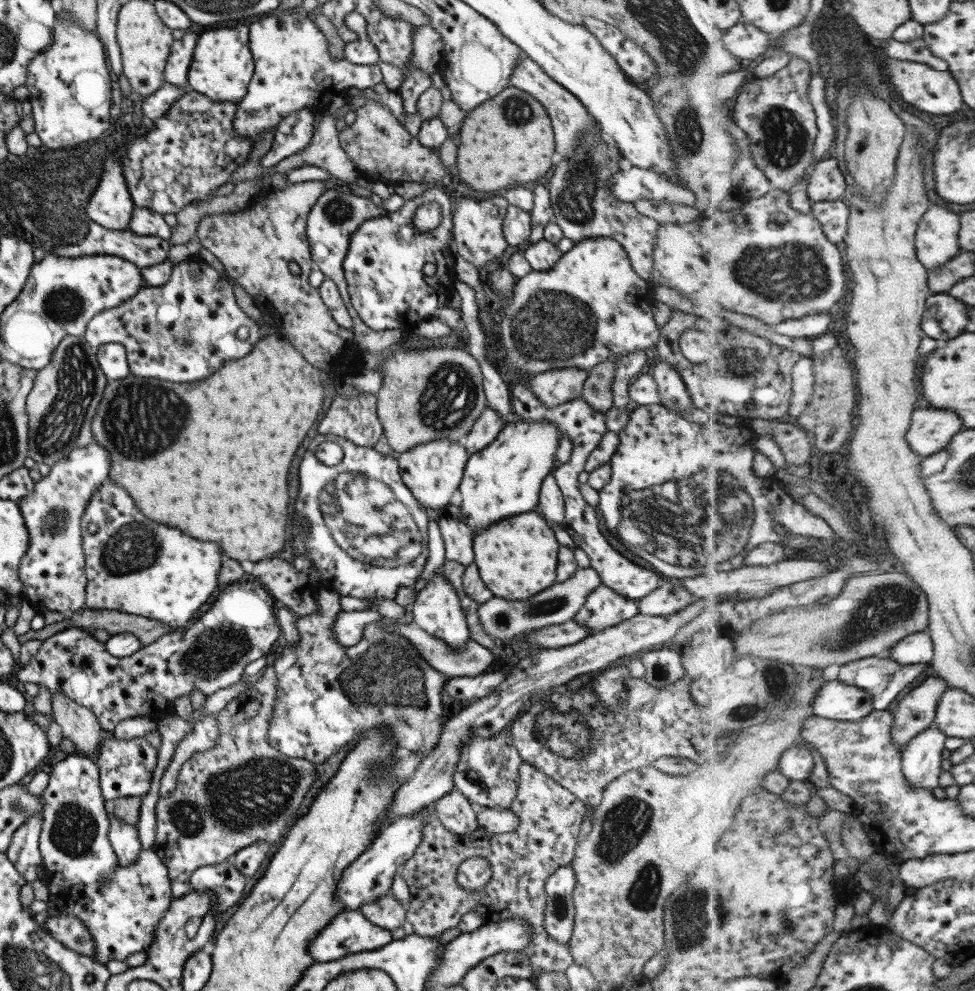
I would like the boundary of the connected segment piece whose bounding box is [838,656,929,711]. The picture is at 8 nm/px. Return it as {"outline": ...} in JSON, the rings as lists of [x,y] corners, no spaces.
{"outline":[[[872,656],[842,665],[838,678],[845,684],[859,686],[871,692],[875,710],[885,711],[897,700],[897,696],[901,696],[907,690],[907,686],[921,680],[927,670],[929,670],[929,663],[903,665],[891,657]]]}

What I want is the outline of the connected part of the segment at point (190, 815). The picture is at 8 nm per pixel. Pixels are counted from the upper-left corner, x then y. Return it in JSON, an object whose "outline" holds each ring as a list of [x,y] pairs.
{"outline":[[[265,667],[261,674],[259,674],[253,683],[250,684],[249,688],[241,690],[235,698],[231,698],[225,704],[225,706],[216,713],[216,722],[218,725],[219,735],[215,746],[205,750],[204,752],[197,752],[194,756],[187,758],[179,767],[179,772],[176,775],[174,781],[173,792],[165,798],[158,798],[155,803],[155,820],[156,820],[156,832],[154,846],[151,849],[152,852],[163,862],[163,865],[167,871],[167,877],[169,877],[170,884],[170,896],[172,898],[181,898],[183,894],[187,894],[191,890],[190,876],[191,873],[199,868],[210,865],[218,864],[219,862],[225,861],[235,855],[241,848],[246,848],[249,844],[255,842],[267,842],[271,845],[278,842],[285,831],[287,830],[288,824],[290,824],[294,818],[299,814],[299,804],[302,803],[307,790],[314,782],[316,778],[316,766],[311,765],[307,760],[288,758],[283,754],[275,751],[267,741],[268,727],[270,726],[270,718],[272,717],[273,702],[277,698],[277,681],[274,667]]]}

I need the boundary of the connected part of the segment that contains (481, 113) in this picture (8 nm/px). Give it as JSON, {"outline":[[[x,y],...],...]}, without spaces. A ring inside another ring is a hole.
{"outline":[[[507,86],[471,109],[462,122],[465,124],[461,124],[459,130],[455,162],[460,186],[468,185],[477,192],[495,192],[501,188],[511,189],[537,182],[539,178],[549,175],[553,164],[551,154],[555,150],[551,123],[539,102],[528,93]]]}

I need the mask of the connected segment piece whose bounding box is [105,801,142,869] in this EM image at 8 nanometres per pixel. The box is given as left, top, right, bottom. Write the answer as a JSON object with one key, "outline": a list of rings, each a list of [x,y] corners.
{"outline":[[[111,801],[105,802],[106,815],[109,821],[108,841],[118,859],[118,865],[126,868],[134,864],[137,856],[141,852],[139,838],[137,838],[136,826],[129,826],[123,820],[119,820],[113,814]]]}

